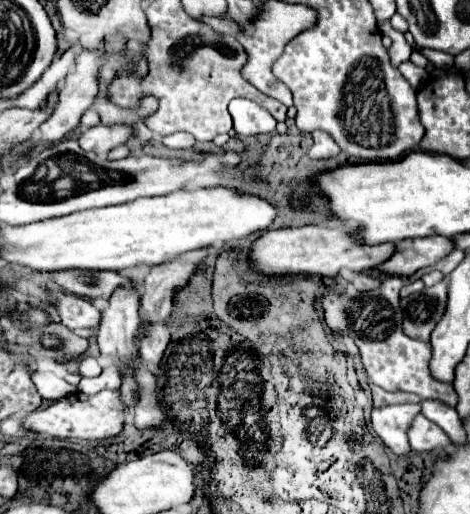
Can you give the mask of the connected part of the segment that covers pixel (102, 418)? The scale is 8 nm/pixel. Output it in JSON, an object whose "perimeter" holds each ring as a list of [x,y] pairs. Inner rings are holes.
{"perimeter":[[[101,391],[99,395],[67,395],[45,409],[35,409],[23,419],[23,427],[31,433],[49,437],[73,437],[73,439],[105,439],[123,429],[127,411],[119,401],[117,391]]]}

